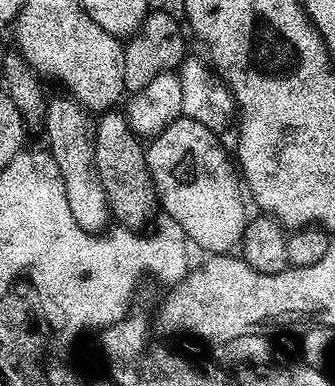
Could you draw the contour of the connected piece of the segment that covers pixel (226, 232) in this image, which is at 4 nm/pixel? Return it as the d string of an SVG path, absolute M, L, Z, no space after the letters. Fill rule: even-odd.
M182 117L167 125L167 129L152 136L150 143L153 144L149 143L145 152L160 210L182 226L183 233L194 248L202 247L209 255L224 255L232 252L240 244L247 222L246 196L243 194L242 180L238 172L237 175L233 172L233 163L229 160L224 145L217 139L220 139L218 132L199 125L199 121Z

